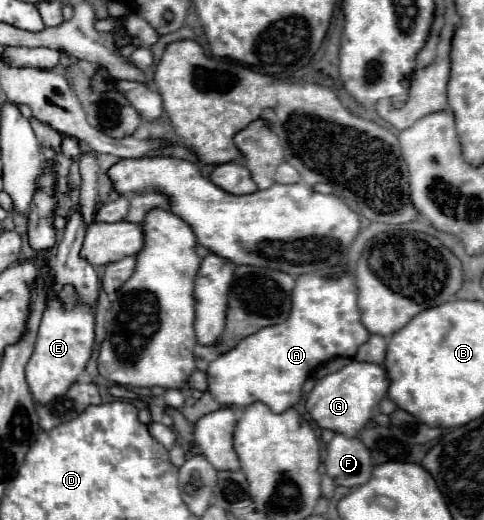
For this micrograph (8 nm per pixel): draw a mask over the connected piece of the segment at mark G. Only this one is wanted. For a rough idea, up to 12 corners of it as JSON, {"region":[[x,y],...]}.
{"region":[[353,359],[317,381],[305,409],[357,435],[387,395],[383,365]]}

